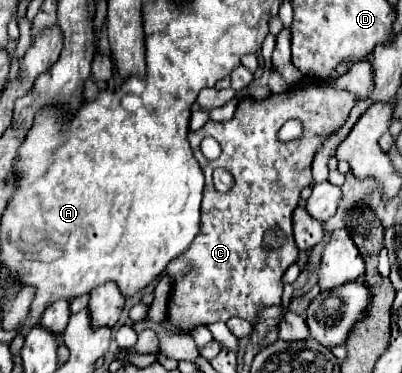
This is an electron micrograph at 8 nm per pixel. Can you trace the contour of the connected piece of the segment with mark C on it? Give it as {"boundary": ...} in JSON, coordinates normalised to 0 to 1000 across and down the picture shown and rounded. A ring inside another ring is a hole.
{"boundary":[[[776,209],[771,225],[731,225],[706,252],[672,252],[657,268],[617,263],[592,279],[582,316],[567,327],[517,327],[493,354],[473,354],[468,375],[478,391],[478,408],[488,429],[498,434],[498,450],[512,472],[507,499],[507,531],[502,531],[502,579],[498,579],[498,622],[473,654],[473,665],[428,697],[428,708],[413,718],[418,740],[428,745],[428,804],[418,815],[418,847],[433,858],[433,869],[453,869],[463,890],[478,890],[488,874],[507,874],[512,863],[562,863],[577,847],[607,853],[617,863],[642,863],[642,831],[672,815],[701,810],[701,735],[721,708],[741,697],[741,665],[731,654],[726,633],[726,568],[741,552],[751,504],[776,493],[771,472],[771,429],[781,429],[781,397],[801,386],[801,370],[811,370],[811,354],[826,354],[826,343],[841,343],[851,322],[861,316],[861,300],[881,284],[886,257],[861,241],[831,241],[806,231],[801,214]],[[711,322],[746,322],[756,349],[751,365],[721,381],[701,381],[692,370],[692,349]],[[527,365],[542,375],[552,413],[537,429],[512,429],[498,408],[498,375]],[[532,450],[562,450],[577,461],[587,493],[562,520],[547,520],[527,493],[527,456]],[[667,617],[697,617],[706,627],[706,654],[682,670],[662,670],[652,638]]]}

